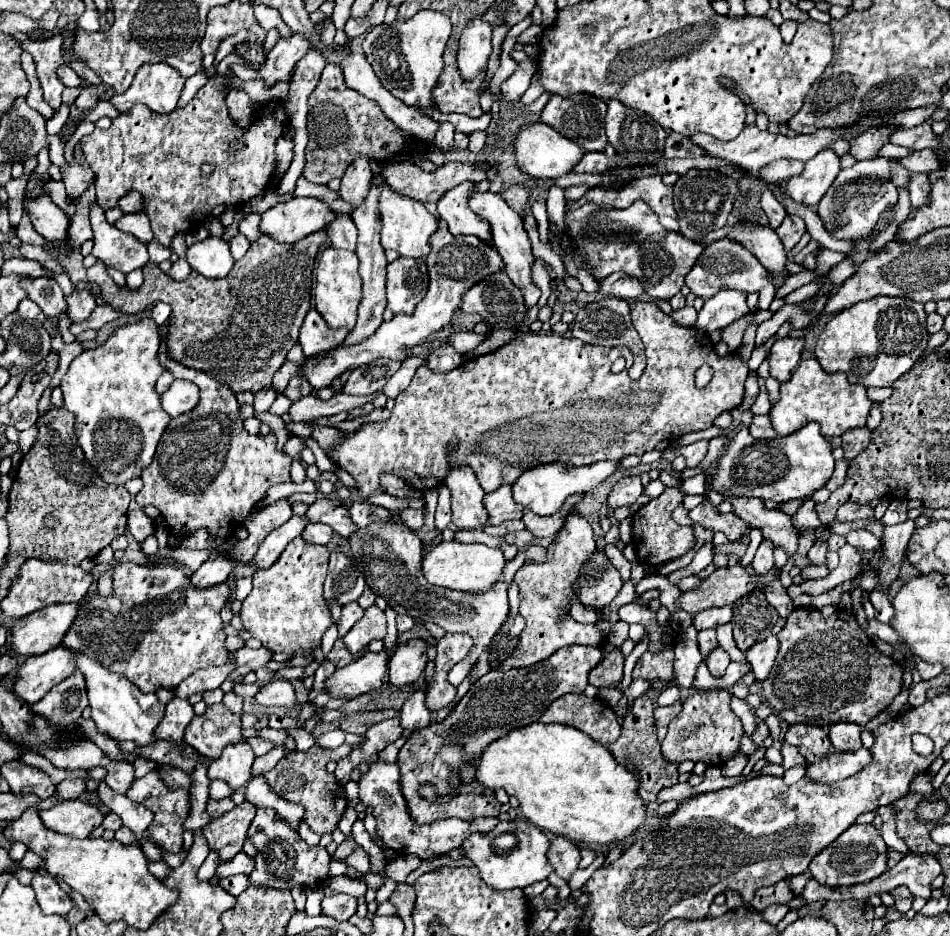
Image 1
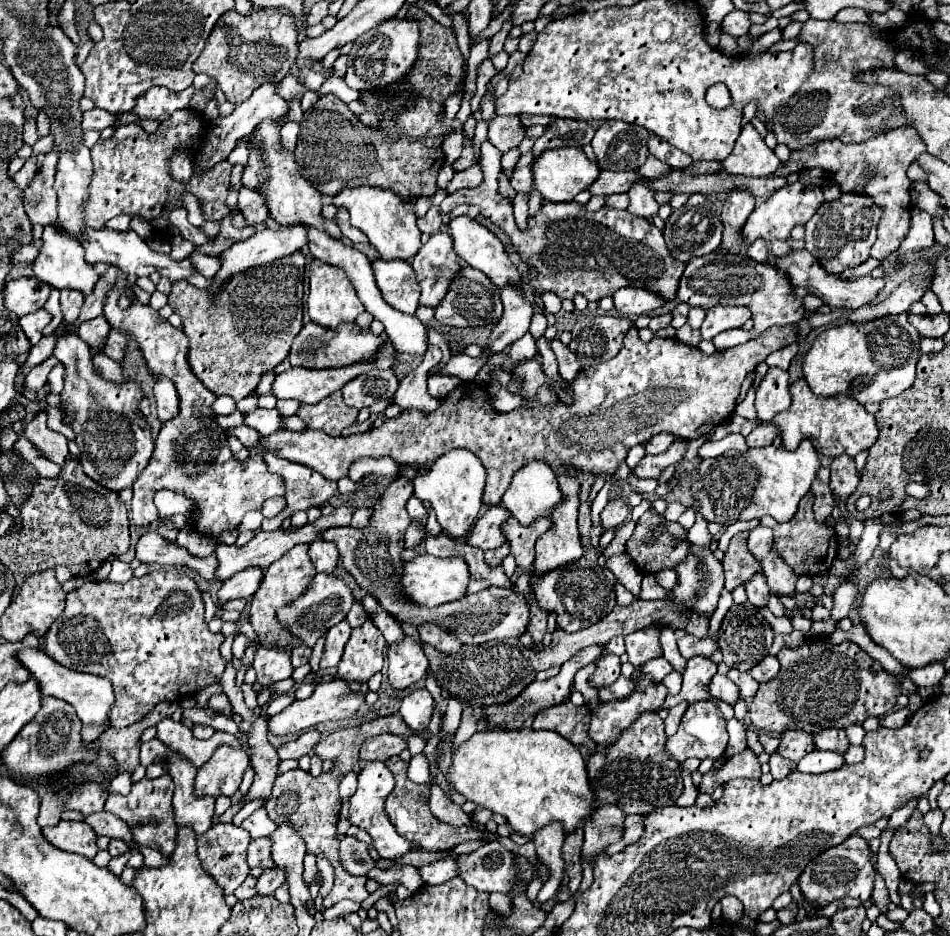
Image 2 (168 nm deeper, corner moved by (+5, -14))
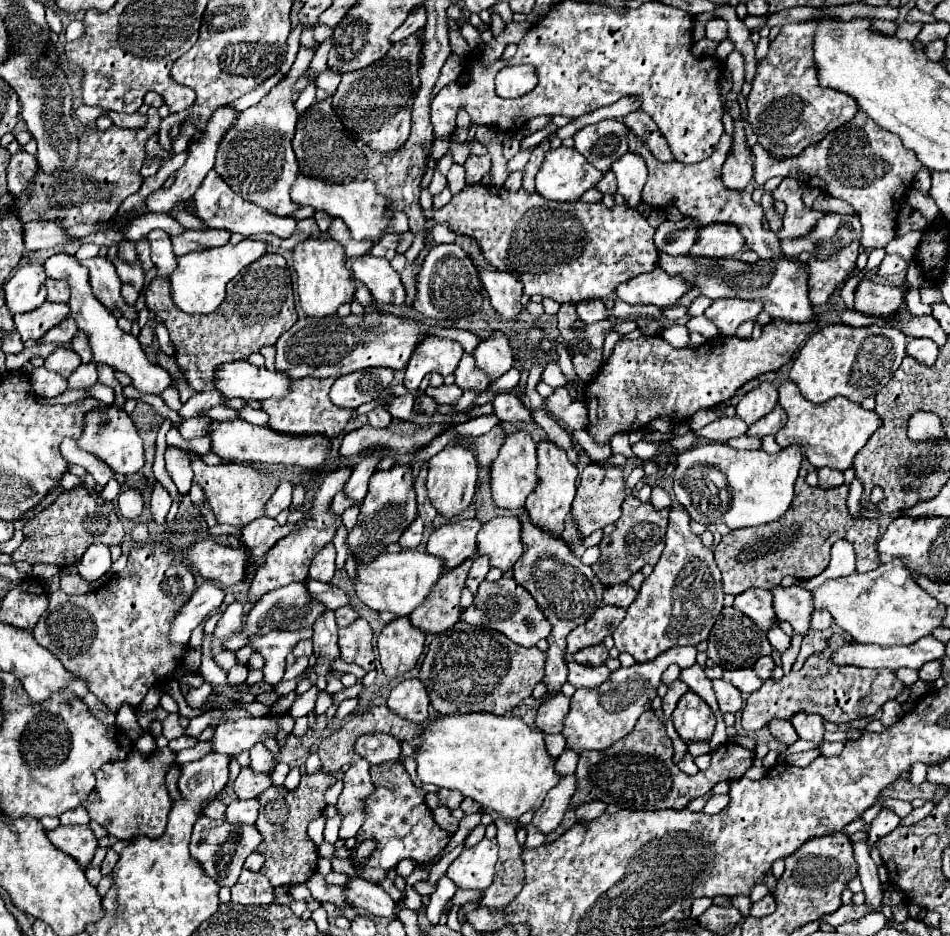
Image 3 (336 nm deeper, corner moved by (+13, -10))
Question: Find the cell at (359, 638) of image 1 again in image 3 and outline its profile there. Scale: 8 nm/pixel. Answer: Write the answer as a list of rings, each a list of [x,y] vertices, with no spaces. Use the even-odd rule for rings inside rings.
[[[358,618],[346,628],[340,628],[340,658],[362,666],[366,672],[374,670],[374,650],[372,650],[372,628],[366,620]]]

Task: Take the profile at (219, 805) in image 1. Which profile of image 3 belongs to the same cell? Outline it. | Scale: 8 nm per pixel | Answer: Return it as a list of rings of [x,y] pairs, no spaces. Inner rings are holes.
[[[262,742],[256,743],[249,751],[250,766],[257,773],[267,774],[273,765],[273,756]]]

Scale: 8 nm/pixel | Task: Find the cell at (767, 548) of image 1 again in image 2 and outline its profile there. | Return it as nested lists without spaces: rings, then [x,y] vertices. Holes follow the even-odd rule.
[[[758,574],[758,578],[752,578],[752,580],[746,584],[746,596],[748,596],[748,602],[750,602],[754,608],[766,608],[766,606],[768,606],[770,590],[768,590],[768,586],[766,586],[766,576],[764,576],[764,574]]]

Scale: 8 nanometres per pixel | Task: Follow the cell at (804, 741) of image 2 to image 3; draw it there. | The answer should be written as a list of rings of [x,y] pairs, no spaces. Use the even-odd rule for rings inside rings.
[[[774,720],[774,722],[770,722],[768,728],[770,728],[770,734],[786,746],[790,746],[798,740],[798,734],[796,734],[794,726],[788,720]]]

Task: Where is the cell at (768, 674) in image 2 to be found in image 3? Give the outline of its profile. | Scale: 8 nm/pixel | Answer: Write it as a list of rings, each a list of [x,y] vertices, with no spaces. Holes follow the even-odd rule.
[[[762,656],[762,658],[758,658],[758,662],[754,664],[754,672],[762,678],[762,680],[766,680],[766,678],[770,678],[772,676],[772,672],[774,672],[774,660],[770,658],[770,656]]]

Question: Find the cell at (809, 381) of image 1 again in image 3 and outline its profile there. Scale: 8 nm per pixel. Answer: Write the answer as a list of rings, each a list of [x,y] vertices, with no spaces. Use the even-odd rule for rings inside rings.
[[[792,380],[782,382],[778,392],[780,392],[780,406],[786,410],[788,422],[776,434],[776,442],[782,448],[790,444],[800,444],[803,455],[816,468],[824,468],[824,466],[830,466],[836,470],[850,468],[856,452],[868,442],[868,438],[882,424],[876,412],[868,412],[860,404],[850,402],[848,398],[842,398],[842,396],[830,398],[824,404],[812,404],[800,394],[798,386]]]

